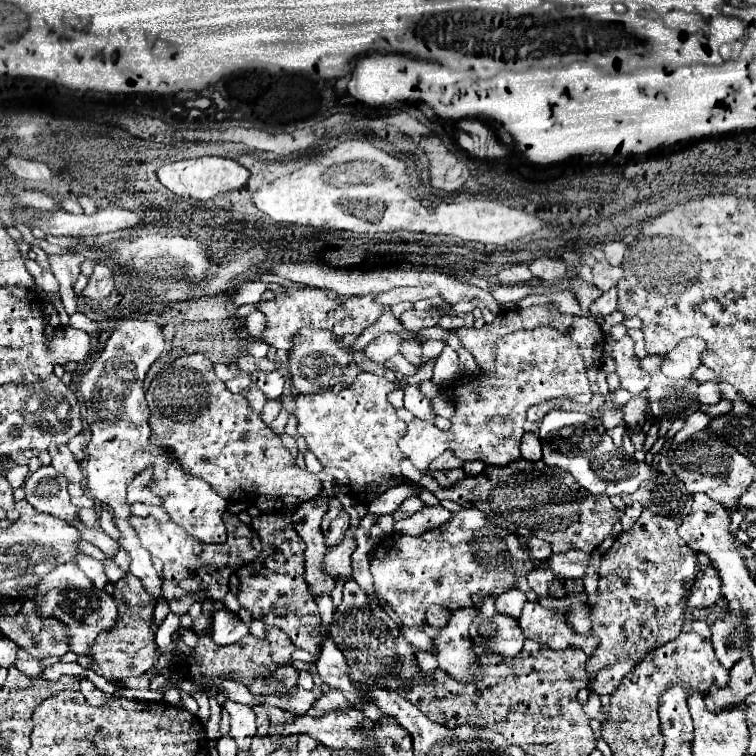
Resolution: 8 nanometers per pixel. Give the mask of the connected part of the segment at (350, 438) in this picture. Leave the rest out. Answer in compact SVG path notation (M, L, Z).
M361 372L353 386L343 392L319 392L311 396L295 396L293 414L299 420L299 434L307 440L309 450L319 458L323 466L337 466L347 472L353 494L361 502L371 502L387 488L409 482L399 470L403 452L399 452L397 440L405 434L407 426L397 418L395 408L387 400L387 394L397 388L385 376Z

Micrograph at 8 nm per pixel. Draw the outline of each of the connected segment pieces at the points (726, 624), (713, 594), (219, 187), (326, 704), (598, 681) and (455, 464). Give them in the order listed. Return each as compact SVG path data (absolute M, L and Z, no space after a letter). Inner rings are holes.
M727 610L725 616L711 624L711 642L717 654L717 660L729 670L737 660L749 654L749 640L745 634L737 634L735 628L741 626L741 614Z
M709 566L703 572L697 574L695 584L691 588L691 594L685 600L685 614L683 614L683 630L681 632L689 632L693 618L691 614L695 610L713 606L717 600L721 598L721 582L719 582L719 574L715 574L715 568Z
M203 156L203 158L195 158L195 160L173 162L173 164L167 164L157 170L157 178L161 180L161 184L165 188L169 188L171 192L175 192L179 196L187 196L187 198L195 198L195 200L211 200L219 194L241 188L247 184L249 176L251 176L249 170L243 168L241 164L237 164L235 160L219 158L219 156Z
M329 690L323 693L322 697L317 700L315 707L323 709L321 716L295 716L288 711L284 711L278 707L265 705L269 720L273 722L273 726L281 726L285 724L285 734L297 734L297 732L307 732L311 734L317 742L321 742L327 748L339 750L339 748L359 748L359 750L377 750L375 742L369 740L365 734L373 732L373 722L368 720L363 712L359 712L352 708L349 701L343 696L343 692L338 690ZM364 722L364 728L357 728L357 724Z
M619 660L619 662L615 662L613 666L599 670L597 676L595 676L593 690L595 690L597 694L613 694L613 692L619 688L623 676L629 674L629 672L633 670L633 666L635 666L633 660Z
M444 452L429 464L429 470L450 470L460 468L465 462L459 460L453 452Z

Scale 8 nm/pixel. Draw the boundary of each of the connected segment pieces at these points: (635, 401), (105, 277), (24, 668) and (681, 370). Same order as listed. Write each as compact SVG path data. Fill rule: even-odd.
M633 396L625 406L623 406L623 420L629 430L641 430L643 422L647 420L645 416L645 406L647 406L647 396Z
M97 262L95 264L95 272L89 276L89 284L85 286L83 290L83 296L91 298L91 300L105 300L115 288L115 276L113 276L113 270L103 264L103 262ZM89 292L89 294L87 294Z
M19 650L19 658L15 662L15 668L19 668L23 674L27 676L37 676L41 672L41 666L39 666L41 660L33 658L31 654L27 654L25 650Z
M687 338L679 342L673 350L663 354L663 372L669 378L689 378L699 366L699 354L705 350L705 342L697 338Z

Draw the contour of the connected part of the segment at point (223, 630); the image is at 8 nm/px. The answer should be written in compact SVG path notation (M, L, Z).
M225 608L213 614L213 624L211 624L209 636L215 644L235 644L245 634L249 634L249 628L237 614L227 612Z

